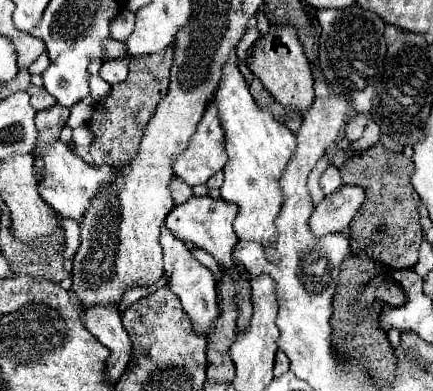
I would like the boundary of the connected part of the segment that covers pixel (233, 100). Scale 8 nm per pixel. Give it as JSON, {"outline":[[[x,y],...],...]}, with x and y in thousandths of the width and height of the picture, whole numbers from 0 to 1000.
{"outline":[[[540,128],[517,164],[513,205],[490,246],[490,261],[503,271],[503,307],[517,327],[527,394],[508,496],[513,512],[527,512],[531,522],[550,527],[540,593],[554,614],[619,619],[637,604],[633,558],[642,552],[651,527],[651,486],[642,476],[642,460],[684,379],[684,348],[656,317],[637,312],[624,286],[605,286],[591,256],[582,256],[564,194],[554,194]]]}

